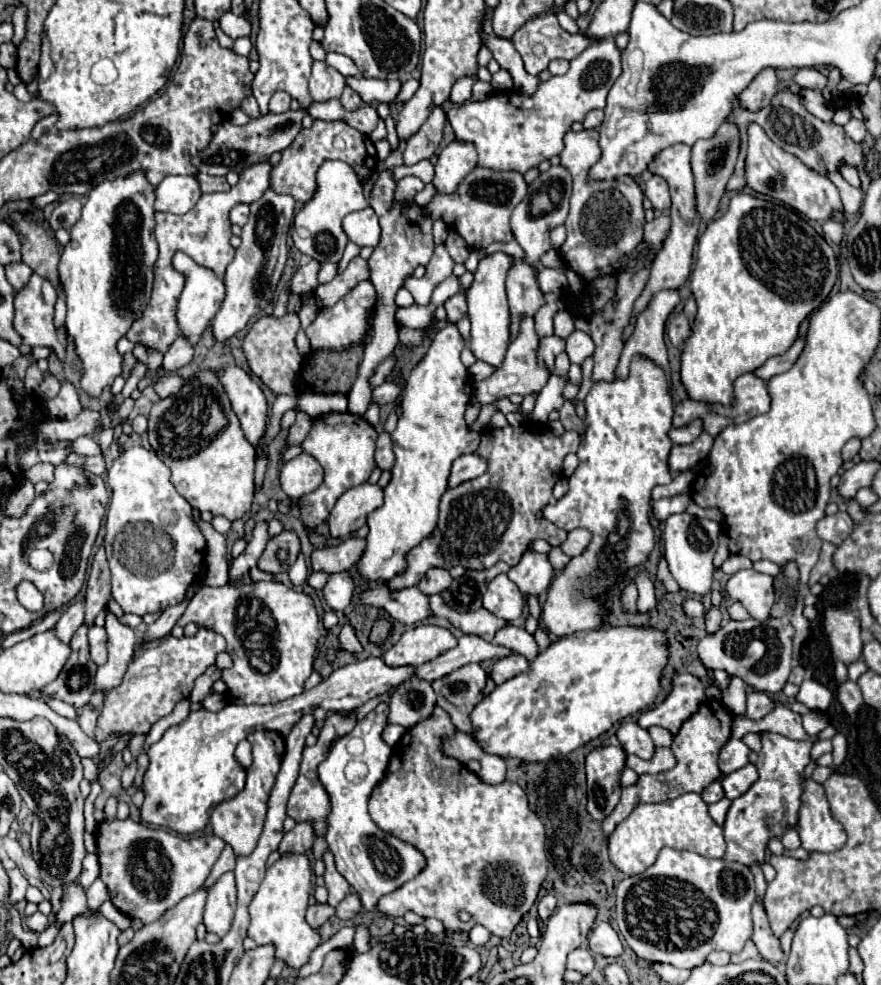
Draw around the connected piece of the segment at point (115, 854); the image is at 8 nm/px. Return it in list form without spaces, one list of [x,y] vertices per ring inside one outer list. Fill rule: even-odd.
[[[114,819],[112,823],[100,823],[96,829],[96,841],[100,859],[100,879],[106,883],[112,903],[124,915],[140,919],[142,923],[152,923],[160,919],[186,895],[198,891],[226,845],[216,835],[180,839],[170,831],[156,831],[132,819]],[[146,851],[156,851],[160,873],[152,871],[152,863],[150,857],[146,857]]]

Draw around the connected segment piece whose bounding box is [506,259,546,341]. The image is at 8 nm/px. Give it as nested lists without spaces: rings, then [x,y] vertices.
[[[516,259],[512,269],[508,271],[508,303],[510,303],[510,341],[514,341],[520,333],[520,323],[524,317],[534,317],[536,311],[546,303],[544,293],[540,291],[534,269]]]

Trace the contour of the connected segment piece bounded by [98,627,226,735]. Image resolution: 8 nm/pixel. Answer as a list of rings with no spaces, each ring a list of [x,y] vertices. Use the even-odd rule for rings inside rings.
[[[200,627],[192,637],[172,637],[166,635],[162,639],[144,641],[136,647],[134,657],[128,665],[128,671],[122,683],[106,693],[102,713],[98,717],[98,727],[110,735],[112,731],[118,733],[148,733],[150,727],[170,715],[182,699],[190,697],[194,681],[202,675],[210,665],[216,663],[216,655],[226,651],[226,641],[212,629]]]

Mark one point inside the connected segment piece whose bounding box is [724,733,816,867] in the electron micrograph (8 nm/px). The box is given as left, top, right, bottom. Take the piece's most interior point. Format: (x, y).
(771, 805)

